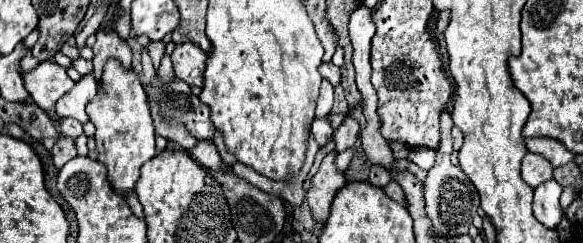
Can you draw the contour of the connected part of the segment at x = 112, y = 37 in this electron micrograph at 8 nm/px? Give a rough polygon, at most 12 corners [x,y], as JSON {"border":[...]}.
{"border":[[115,30],[95,32],[93,76],[109,58],[131,68],[131,48]]}

